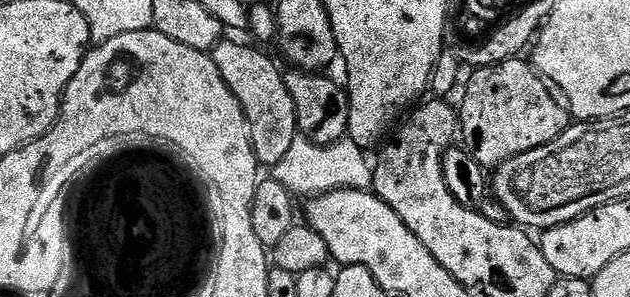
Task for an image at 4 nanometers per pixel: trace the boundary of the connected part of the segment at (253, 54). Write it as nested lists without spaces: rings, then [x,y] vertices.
[[[223,38],[214,47],[212,55],[216,70],[220,70],[220,78],[224,78],[228,90],[232,90],[250,123],[254,154],[259,165],[272,166],[280,162],[280,158],[284,158],[284,153],[290,149],[292,142],[299,135],[296,106],[292,102],[292,94],[288,94],[283,69],[278,69],[262,53],[265,51],[261,47],[253,47],[249,48],[246,44],[237,44],[230,38]]]

